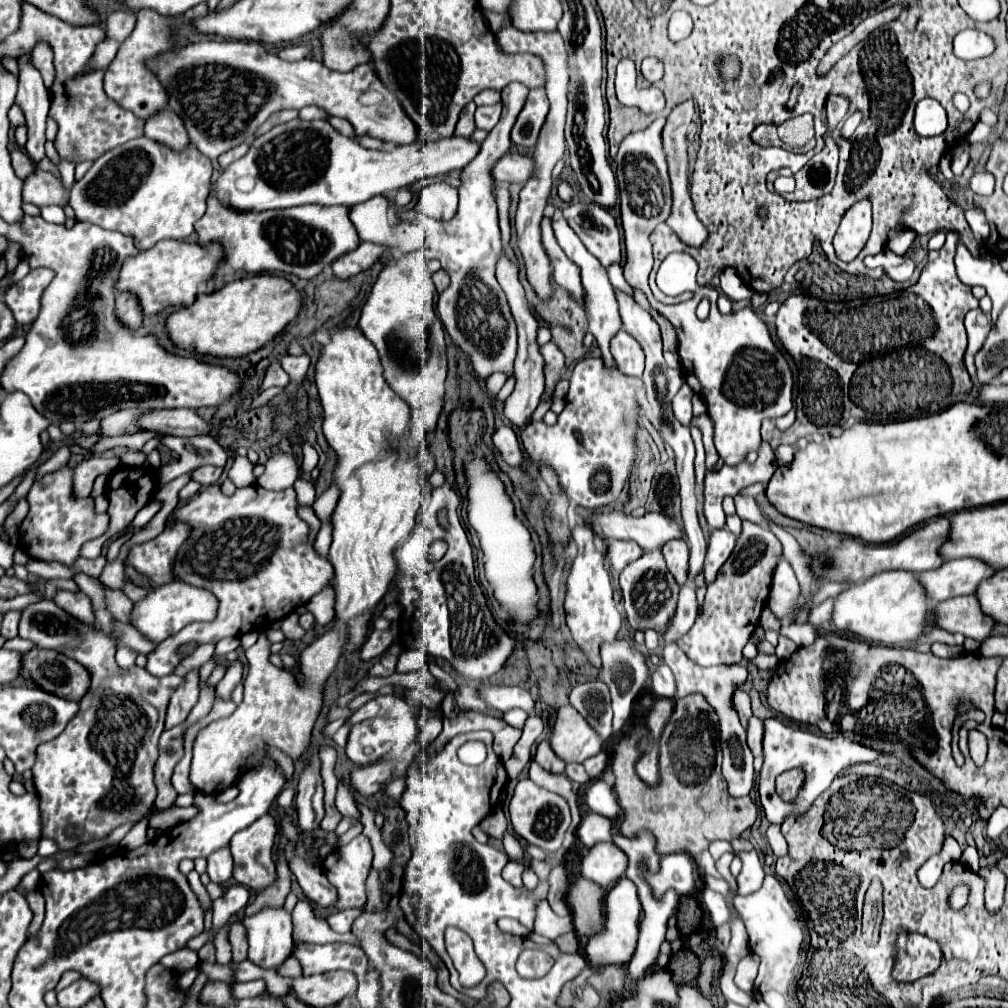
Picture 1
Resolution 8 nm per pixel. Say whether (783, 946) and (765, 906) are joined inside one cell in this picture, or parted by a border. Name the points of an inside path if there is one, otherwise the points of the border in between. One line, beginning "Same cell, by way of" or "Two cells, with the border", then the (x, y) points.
Same cell, by way of (776, 934)

